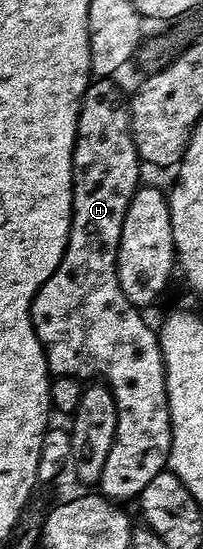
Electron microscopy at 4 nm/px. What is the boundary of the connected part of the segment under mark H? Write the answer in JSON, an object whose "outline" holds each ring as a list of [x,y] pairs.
{"outline":[[[113,79],[90,80],[85,89],[85,99],[81,102],[81,114],[77,117],[77,142],[73,148],[73,220],[69,223],[69,242],[63,251],[63,259],[59,267],[39,287],[39,291],[33,297],[33,306],[29,314],[33,317],[33,330],[37,332],[37,338],[41,340],[41,346],[45,349],[45,358],[49,364],[49,371],[53,377],[75,377],[78,379],[100,379],[109,386],[113,398],[117,404],[117,430],[115,439],[111,443],[111,451],[105,460],[105,466],[101,472],[99,489],[104,496],[110,499],[122,499],[121,497],[136,498],[139,493],[139,480],[137,481],[137,461],[161,461],[167,457],[167,426],[169,424],[169,396],[165,386],[165,360],[161,354],[161,343],[158,334],[144,321],[142,310],[125,298],[119,287],[117,278],[117,248],[123,231],[123,219],[127,215],[127,207],[131,203],[134,193],[139,188],[137,176],[143,170],[142,162],[137,155],[137,148],[133,142],[133,136],[129,133],[129,110],[127,108],[126,94],[121,94],[119,86]]]}

